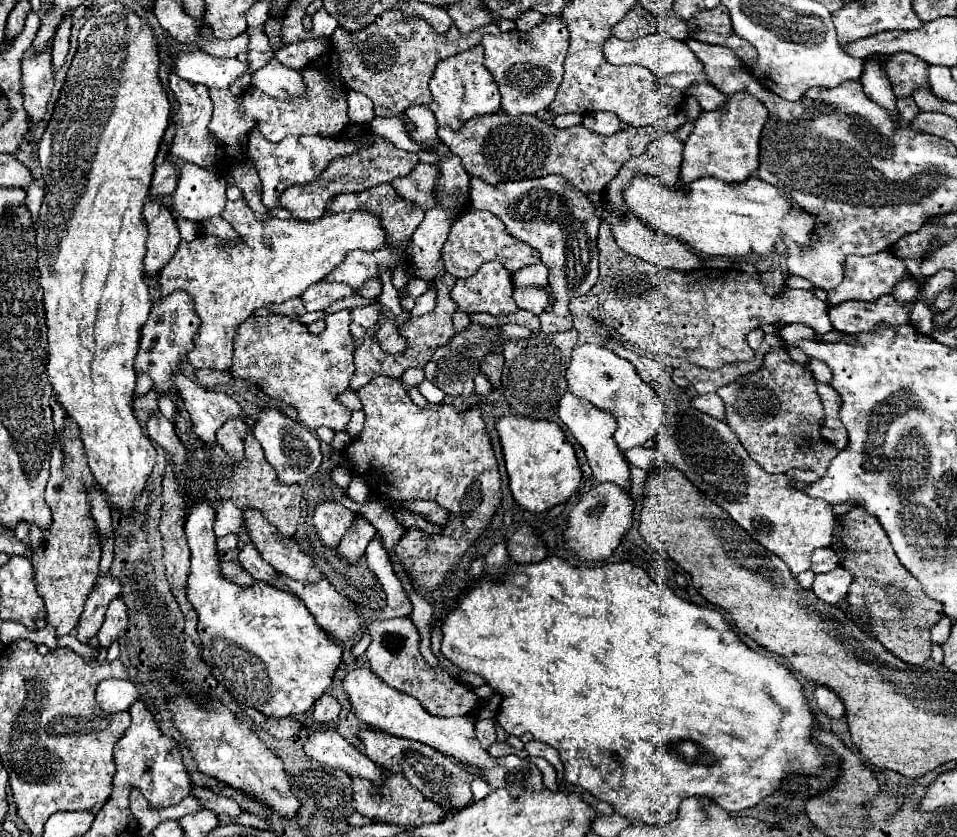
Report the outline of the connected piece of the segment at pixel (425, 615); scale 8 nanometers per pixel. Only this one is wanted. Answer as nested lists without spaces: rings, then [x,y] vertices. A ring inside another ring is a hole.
[[[395,564],[393,570],[400,580],[404,592],[406,592],[408,598],[413,605],[413,611],[410,618],[414,625],[417,627],[420,634],[420,652],[424,657],[425,661],[433,668],[439,665],[438,659],[431,651],[430,638],[431,638],[431,626],[430,620],[433,615],[433,607],[419,594],[417,593],[412,585],[408,574],[404,572],[402,566]]]

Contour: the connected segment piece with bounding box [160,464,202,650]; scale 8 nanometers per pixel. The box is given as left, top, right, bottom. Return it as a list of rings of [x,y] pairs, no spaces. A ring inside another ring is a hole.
[[[166,466],[166,474],[164,474],[164,482],[162,482],[162,518],[160,518],[160,534],[162,534],[162,546],[164,546],[164,566],[166,566],[166,578],[170,582],[170,590],[186,618],[186,634],[192,638],[192,642],[198,646],[198,650],[202,650],[200,646],[200,636],[196,632],[196,610],[190,606],[188,598],[186,598],[186,584],[188,584],[188,574],[182,574],[182,570],[190,570],[190,548],[186,544],[186,536],[184,536],[184,512],[186,512],[186,498],[180,494],[180,488],[176,484],[176,476],[172,472],[172,466]]]

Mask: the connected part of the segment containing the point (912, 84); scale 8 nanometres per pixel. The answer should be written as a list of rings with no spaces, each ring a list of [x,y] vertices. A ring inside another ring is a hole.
[[[896,52],[888,56],[882,62],[882,66],[898,98],[908,98],[912,96],[912,92],[920,88],[930,90],[930,82],[928,82],[930,64],[926,64],[918,56],[910,56],[908,52]]]

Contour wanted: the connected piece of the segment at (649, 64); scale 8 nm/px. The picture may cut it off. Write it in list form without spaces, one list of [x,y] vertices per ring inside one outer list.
[[[662,32],[660,36],[654,34],[654,36],[636,38],[636,40],[610,38],[610,40],[604,42],[604,48],[602,48],[604,50],[604,58],[608,62],[612,62],[612,64],[640,64],[640,66],[652,70],[656,76],[664,76],[664,74],[672,74],[672,72],[696,72],[696,70],[704,68],[700,64],[700,60],[692,54],[692,50],[688,48],[686,42],[674,40],[666,32]]]

